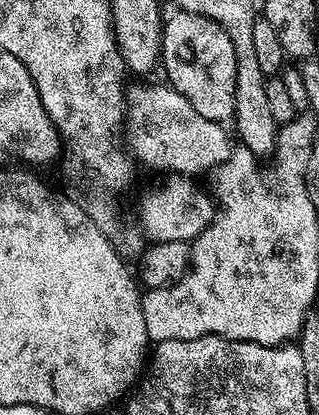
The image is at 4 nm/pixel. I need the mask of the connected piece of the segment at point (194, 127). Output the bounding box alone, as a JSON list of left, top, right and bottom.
[124,81,232,177]

